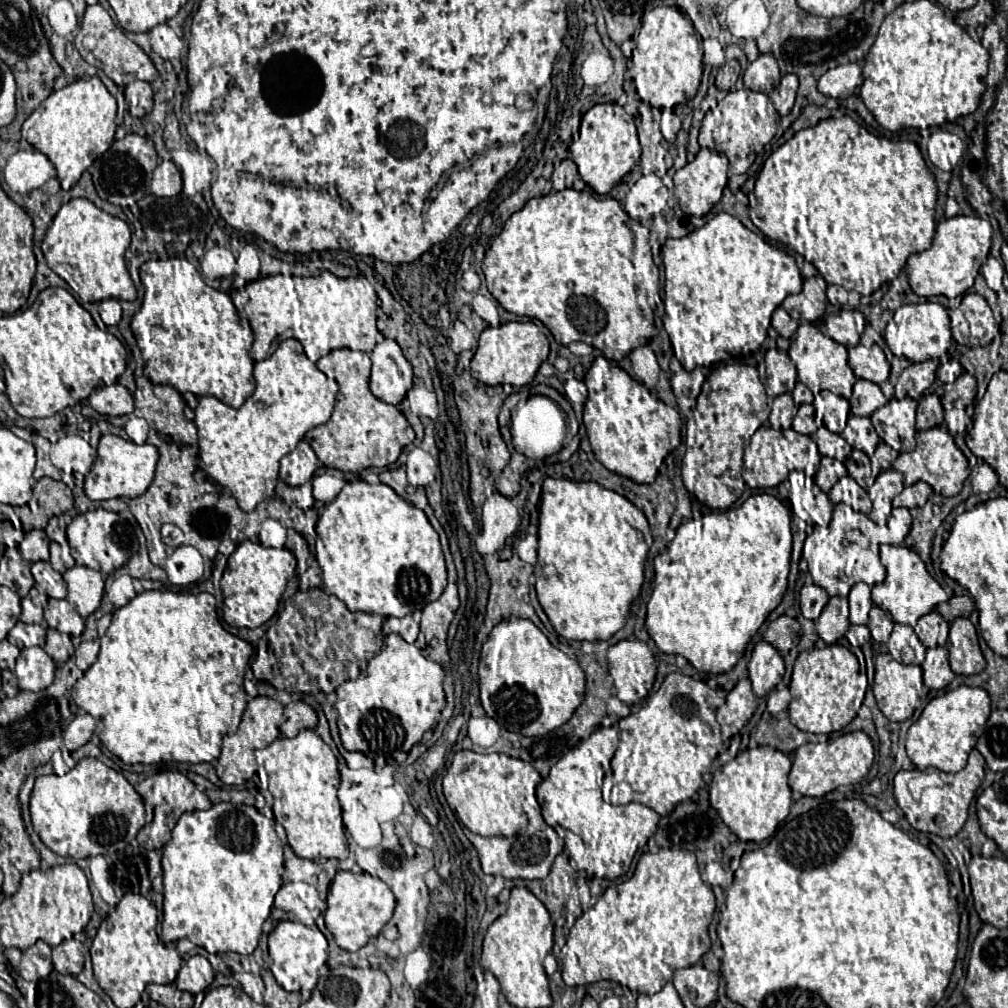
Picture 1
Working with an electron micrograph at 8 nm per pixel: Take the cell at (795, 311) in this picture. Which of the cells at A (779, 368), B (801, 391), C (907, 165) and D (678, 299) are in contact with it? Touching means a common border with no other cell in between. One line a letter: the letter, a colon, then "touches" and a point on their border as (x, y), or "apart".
A: apart
B: apart
C: touches (822, 277)
D: touches (794, 293)

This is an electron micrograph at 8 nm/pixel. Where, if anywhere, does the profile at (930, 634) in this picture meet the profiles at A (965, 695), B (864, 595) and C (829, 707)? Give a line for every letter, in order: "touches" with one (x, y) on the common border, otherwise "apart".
A: apart
B: apart
C: apart

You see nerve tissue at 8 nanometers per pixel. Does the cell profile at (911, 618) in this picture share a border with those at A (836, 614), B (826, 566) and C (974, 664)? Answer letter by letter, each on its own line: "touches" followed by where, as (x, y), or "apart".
A: apart
B: touches (881, 562)
C: apart

